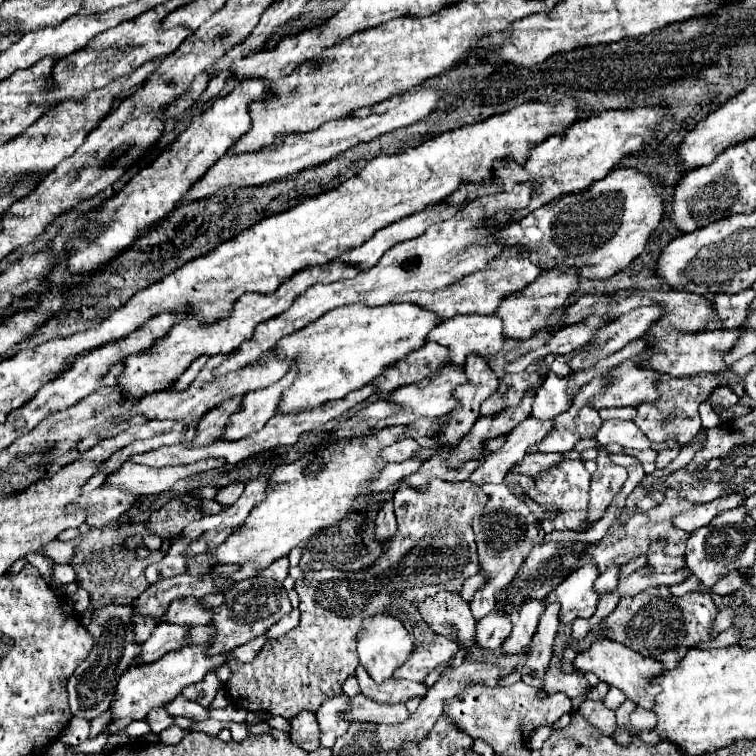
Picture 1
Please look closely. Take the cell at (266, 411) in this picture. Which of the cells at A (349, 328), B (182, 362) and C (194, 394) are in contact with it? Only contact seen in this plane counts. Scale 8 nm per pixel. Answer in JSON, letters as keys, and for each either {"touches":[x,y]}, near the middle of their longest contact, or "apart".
{"A":{"touches":[289,387]},"B":"apart","C":{"touches":[269,385]}}

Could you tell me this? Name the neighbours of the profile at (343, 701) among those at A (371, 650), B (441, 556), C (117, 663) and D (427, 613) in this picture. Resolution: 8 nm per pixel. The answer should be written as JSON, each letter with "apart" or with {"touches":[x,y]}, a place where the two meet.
{"A":"apart","B":{"touches":[328,697]},"C":"apart","D":"apart"}

